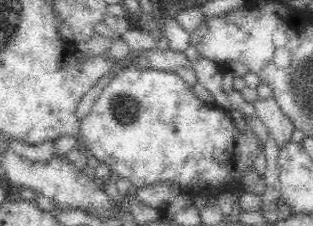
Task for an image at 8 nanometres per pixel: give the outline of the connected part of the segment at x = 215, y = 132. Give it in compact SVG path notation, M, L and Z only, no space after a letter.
M129 66L117 71L115 76L109 80L106 87L101 90L99 98L97 98L90 112L80 124L79 133L82 136L83 145L87 148L90 156L95 156L99 163L107 164L111 169L112 177L128 178L129 182L137 189L159 183L173 183L179 187L182 194L189 196L191 199L202 197L203 195L207 197L217 196L217 194L227 191L232 192L233 189L243 190L244 182L249 180L250 172L254 169L253 162L257 160L257 152L259 152L259 138L249 125L239 126L233 121L228 110L215 104L201 102L195 95L193 87L182 76L179 76L178 73L151 67L139 69Z

